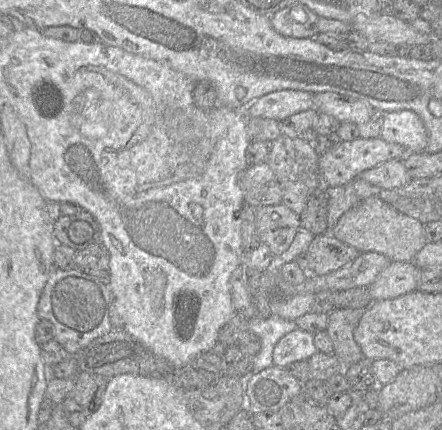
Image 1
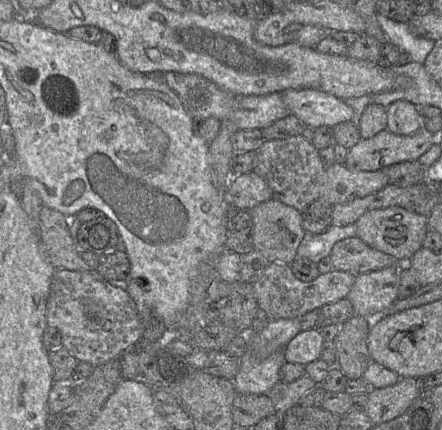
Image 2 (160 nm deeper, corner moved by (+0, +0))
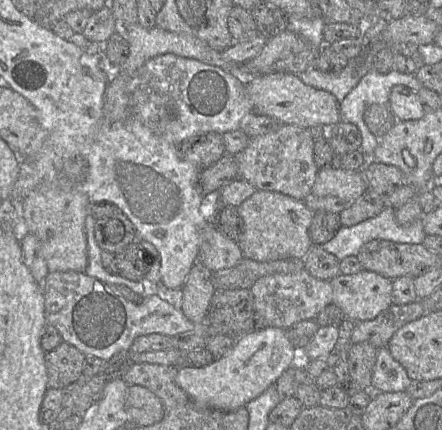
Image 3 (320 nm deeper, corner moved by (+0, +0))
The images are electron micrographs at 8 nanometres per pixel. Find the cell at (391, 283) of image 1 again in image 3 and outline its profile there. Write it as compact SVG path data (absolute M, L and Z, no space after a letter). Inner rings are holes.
M363 269L356 274L339 274L330 282L332 302L343 311L346 319L355 323L371 320L393 304L392 280L378 273Z

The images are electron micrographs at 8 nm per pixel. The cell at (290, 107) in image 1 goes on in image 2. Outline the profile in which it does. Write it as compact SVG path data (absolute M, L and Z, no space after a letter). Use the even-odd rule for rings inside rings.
M165 72L160 76L168 87L178 95L192 118L213 117L219 121L229 119L235 126L236 131L263 129L290 114L279 92L258 96L231 95L198 74Z

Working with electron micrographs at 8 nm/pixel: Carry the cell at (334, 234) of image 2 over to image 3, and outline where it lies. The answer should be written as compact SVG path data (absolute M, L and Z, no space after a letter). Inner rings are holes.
M386 207L378 215L356 225L341 226L336 235L321 247L340 261L348 256L356 256L360 248L372 240L421 244L425 236L423 217L408 226L402 226L396 221L395 209Z

